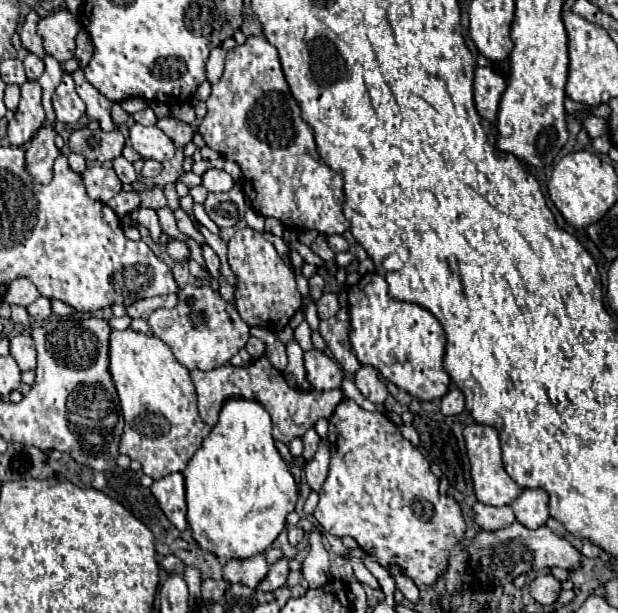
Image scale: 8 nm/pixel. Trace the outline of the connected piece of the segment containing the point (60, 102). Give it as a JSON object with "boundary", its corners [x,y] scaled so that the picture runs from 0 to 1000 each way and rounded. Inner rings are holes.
{"boundary":[[[102,119],[99,135],[89,142],[86,175],[92,197],[99,201],[125,201],[138,184],[138,168],[128,162],[118,126],[112,119]]]}

